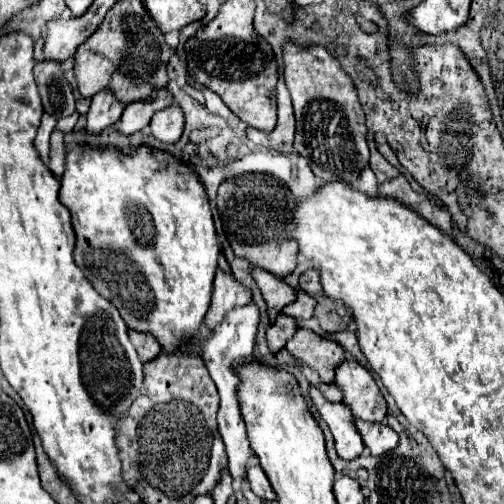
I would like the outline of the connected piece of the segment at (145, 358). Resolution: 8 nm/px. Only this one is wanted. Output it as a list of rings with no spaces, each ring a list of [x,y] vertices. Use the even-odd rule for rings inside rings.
[[[128,328],[128,338],[130,338],[132,346],[136,348],[142,362],[150,362],[152,358],[156,358],[162,352],[162,348],[160,348],[160,344],[156,344],[156,338],[152,336],[152,332],[134,332]]]

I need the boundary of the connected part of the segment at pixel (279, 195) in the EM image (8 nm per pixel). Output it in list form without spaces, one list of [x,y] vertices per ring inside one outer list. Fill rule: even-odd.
[[[250,172],[224,180],[220,184],[216,204],[234,254],[280,278],[290,274],[296,268],[298,256],[298,244],[290,238],[290,230],[294,228],[296,202],[298,200],[290,188],[270,174]]]

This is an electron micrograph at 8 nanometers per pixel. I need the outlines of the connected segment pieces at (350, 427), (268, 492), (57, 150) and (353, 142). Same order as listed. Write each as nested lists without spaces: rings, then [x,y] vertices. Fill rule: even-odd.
[[[310,368],[310,376],[306,376],[306,378],[312,384],[310,398],[332,430],[338,456],[344,460],[356,460],[364,450],[364,442],[362,442],[360,432],[354,426],[352,410],[346,404],[342,404],[342,392],[338,392],[338,388],[334,384],[330,384],[330,386],[324,384],[312,368]],[[314,386],[318,386],[318,388],[314,388]],[[334,402],[338,402],[338,404],[334,404]]]
[[[258,464],[248,470],[248,482],[250,482],[252,492],[254,492],[256,496],[260,496],[260,498],[264,498],[264,500],[276,500],[276,492],[274,492],[274,488],[270,486],[264,470],[262,470]]]
[[[54,130],[50,136],[50,163],[48,168],[54,176],[62,176],[64,172],[64,164],[66,158],[66,149],[64,145],[64,134]]]
[[[286,44],[284,66],[286,86],[292,94],[296,114],[294,152],[308,160],[310,170],[322,182],[354,186],[362,170],[368,166],[370,150],[366,144],[366,118],[350,76],[322,46],[296,48],[294,44]]]

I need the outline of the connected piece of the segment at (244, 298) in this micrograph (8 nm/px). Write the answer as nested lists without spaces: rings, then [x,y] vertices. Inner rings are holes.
[[[218,268],[216,276],[214,276],[214,286],[212,286],[212,302],[206,312],[204,322],[208,324],[210,330],[214,330],[216,324],[222,322],[222,318],[228,310],[232,310],[236,306],[246,306],[250,302],[252,302],[250,290],[242,282],[238,282],[234,278],[234,274]]]

